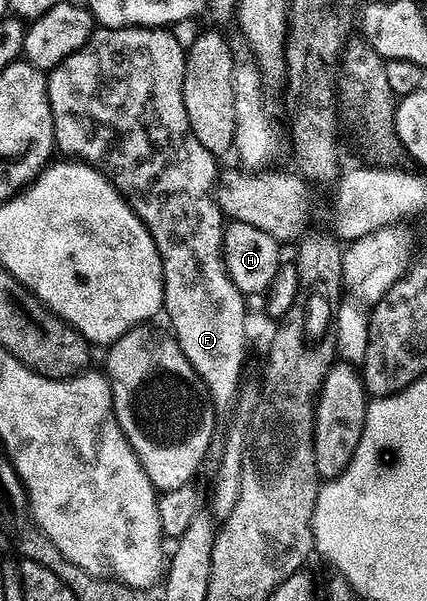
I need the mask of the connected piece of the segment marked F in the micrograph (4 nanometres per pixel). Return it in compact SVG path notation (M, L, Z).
M104 26L101 28L95 28L90 33L90 41L86 42L75 52L72 56L68 56L64 59L55 70L49 71L46 87L48 88L48 100L50 101L50 107L52 108L52 124L54 125L54 144L59 155L65 156L70 160L77 160L85 162L87 166L97 167L99 164L101 169L104 171L107 178L110 179L110 183L116 187L119 194L122 195L122 199L128 203L134 210L134 215L142 221L146 226L146 230L152 236L152 240L156 244L156 252L160 252L160 260L162 261L162 304L164 307L164 315L170 321L169 329L172 331L174 338L180 344L180 348L184 352L184 356L188 356L188 360L194 368L196 368L198 375L205 381L206 387L210 389L210 398L214 401L214 409L219 415L226 414L234 406L234 400L238 396L238 384L242 380L242 364L246 360L246 302L247 299L239 292L236 288L236 284L232 284L232 280L226 274L226 265L222 262L222 232L224 229L224 215L220 207L218 207L218 199L215 194L216 181L220 173L220 166L217 166L215 155L208 152L208 148L204 148L204 144L200 144L200 140L196 140L196 132L192 132L192 124L188 124L188 112L184 112L184 72L186 71L186 50L184 46L178 43L178 38L166 28L147 28L144 26Z

